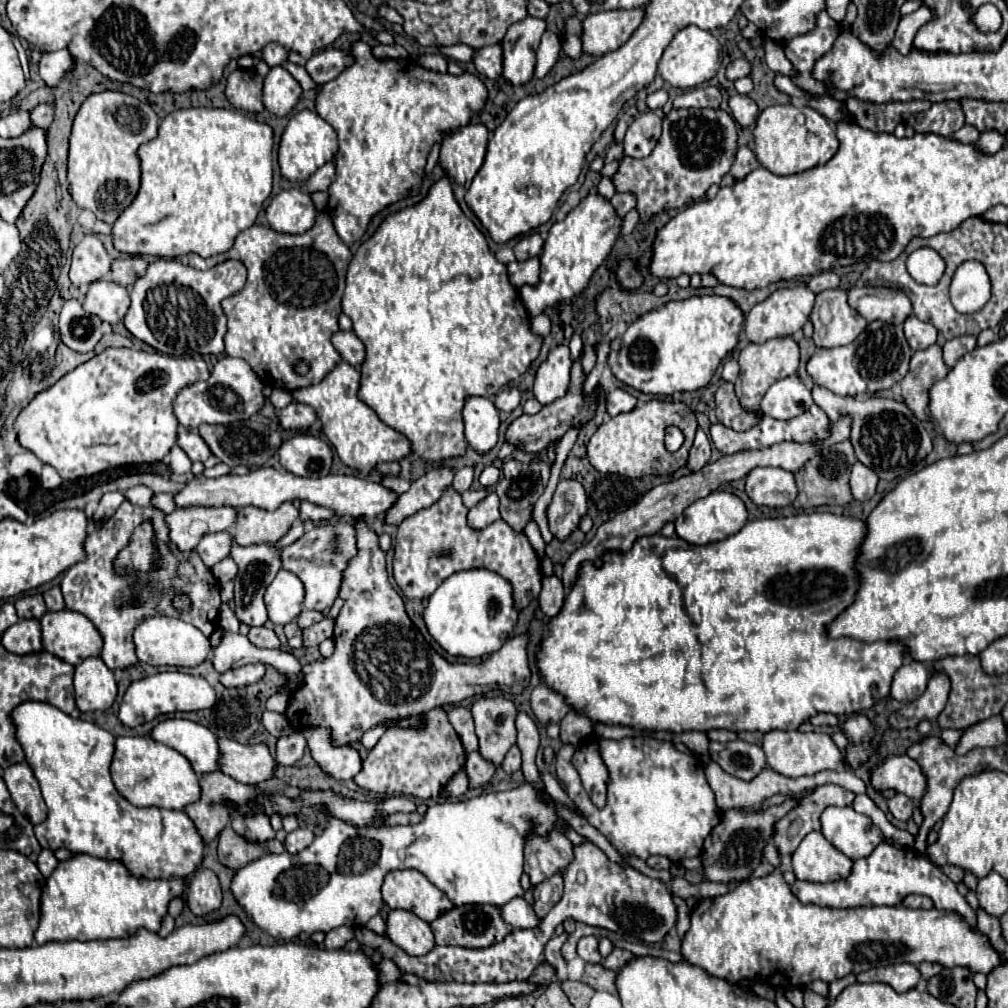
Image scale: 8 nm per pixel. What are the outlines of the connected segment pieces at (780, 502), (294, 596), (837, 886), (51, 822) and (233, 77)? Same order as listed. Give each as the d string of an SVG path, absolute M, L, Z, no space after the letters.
M754 468L746 476L746 494L756 506L782 508L796 500L794 474L782 468Z
M280 570L264 594L268 618L282 626L292 622L302 612L302 600L304 586L300 578L288 570Z
M878 844L868 858L860 858L854 862L852 874L846 880L826 882L826 884L812 884L796 880L792 884L792 892L798 896L802 904L816 904L828 908L856 908L856 906L896 906L908 894L922 894L934 900L936 908L954 910L964 916L964 920L976 926L976 912L966 902L966 898L958 892L956 884L942 874L942 870L932 864L928 858L918 854L916 850L896 848L892 844Z
M24 702L12 712L16 724L16 738L26 752L26 764L34 770L40 782L42 796L48 806L48 820L34 826L36 838L42 848L68 848L70 852L84 852L106 860L120 860L134 876L146 878L186 878L192 876L204 860L204 838L196 832L196 824L182 810L138 808L130 804L116 790L110 774L114 736L94 722L84 722L66 716L62 710L44 702Z
M236 70L228 76L226 96L232 106L244 112L260 112L264 78L256 70Z

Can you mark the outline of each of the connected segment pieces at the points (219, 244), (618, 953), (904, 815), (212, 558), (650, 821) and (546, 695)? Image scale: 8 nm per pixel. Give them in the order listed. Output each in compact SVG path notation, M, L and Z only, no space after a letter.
M188 108L188 110L176 110L176 112L168 114L160 122L158 136L152 142L140 146L140 150L138 150L138 156L140 156L140 162L142 162L142 184L140 184L140 192L134 198L134 202L114 222L112 236L114 236L116 250L132 254L132 256L148 254L148 256L160 256L160 258L180 258L188 252L196 252L202 258L208 258L208 256L230 250L236 234L242 232L244 228L250 228L256 222L256 216L260 214L264 202L268 200L268 196L272 192L272 150L274 150L274 130L266 122L250 118L244 112L226 110L226 108Z
M614 948L614 950L612 950L612 954L610 954L608 958L604 958L604 960L602 960L602 964L604 964L604 968L618 972L620 968L624 968L624 964L628 964L628 960L632 960L632 956L634 956L634 954L632 954L632 952L628 952L628 950Z
M894 794L890 800L888 800L888 808L890 808L890 812L892 812L892 816L896 818L896 820L908 820L908 818L912 818L912 810L914 810L914 802L908 798L908 796L904 796L904 794Z
M216 532L216 534L206 534L202 538L202 542L196 546L196 552L200 554L202 562L212 568L214 564L218 564L222 558L226 558L230 554L230 534L228 532Z
M652 736L600 740L598 750L610 778L608 802L604 808L596 808L572 764L576 750L578 746L564 744L556 754L558 780L566 786L574 806L618 852L644 860L648 854L660 854L672 862L700 856L704 838L708 838L712 828L720 822L720 810L716 808L712 788L698 758L678 752L672 742L660 742Z
M540 684L534 688L532 692L532 710L536 714L536 718L546 726L546 722L560 722L568 712L570 706L566 702L566 698L562 694L558 694L556 690L548 688L546 684Z

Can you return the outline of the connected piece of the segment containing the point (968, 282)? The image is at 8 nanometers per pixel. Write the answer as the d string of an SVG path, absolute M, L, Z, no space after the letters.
M966 260L954 272L950 284L950 300L960 314L980 311L991 297L991 283L982 263Z

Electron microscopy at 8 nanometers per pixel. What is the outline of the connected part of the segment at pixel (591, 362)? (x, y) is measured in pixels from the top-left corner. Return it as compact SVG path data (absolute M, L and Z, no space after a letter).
M594 346L592 348L590 347L583 348L583 355L581 361L585 376L587 376L595 366L597 348L598 346Z

